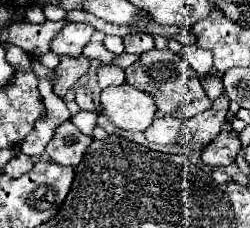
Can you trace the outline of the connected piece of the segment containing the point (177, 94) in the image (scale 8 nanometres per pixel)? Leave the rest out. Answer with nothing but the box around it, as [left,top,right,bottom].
[124,50,206,116]

